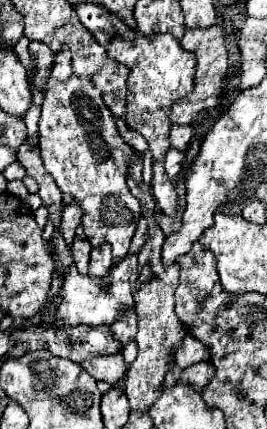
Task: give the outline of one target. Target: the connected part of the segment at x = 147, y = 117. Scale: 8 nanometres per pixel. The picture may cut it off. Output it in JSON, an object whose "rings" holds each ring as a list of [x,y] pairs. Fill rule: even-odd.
{"rings":[[[137,35],[135,43],[127,43],[127,41],[121,41],[119,37],[113,37],[111,45],[107,45],[107,53],[117,63],[131,67],[131,75],[127,83],[129,103],[123,119],[133,131],[141,133],[147,139],[149,149],[153,153],[151,187],[153,187],[155,199],[165,215],[175,215],[179,207],[177,187],[169,181],[163,167],[165,155],[171,147],[169,145],[169,129],[171,129],[169,109],[175,101],[187,97],[195,87],[195,55],[189,55],[187,51],[183,51],[183,47],[179,45],[177,39],[173,39],[173,35],[153,35],[153,39],[143,39],[141,35]],[[183,81],[189,81],[189,83],[183,85]]]}

